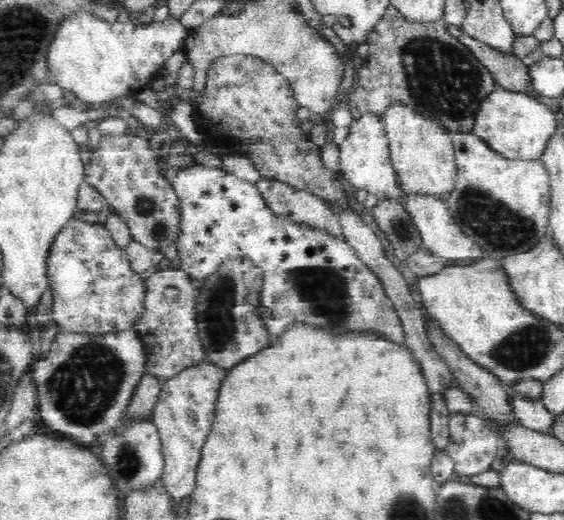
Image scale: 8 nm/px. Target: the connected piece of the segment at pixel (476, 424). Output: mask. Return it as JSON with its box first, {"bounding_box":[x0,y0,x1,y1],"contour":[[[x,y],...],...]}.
{"bounding_box":[444,413,499,476],"contour":[[[455,413],[450,418],[449,444],[444,448],[444,452],[453,461],[455,474],[459,476],[475,476],[487,472],[497,456],[499,442],[494,439],[491,428],[483,422],[483,418],[475,415]]]}

